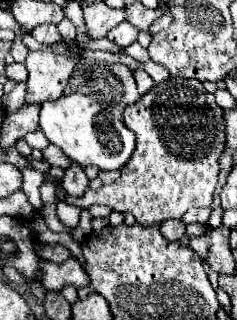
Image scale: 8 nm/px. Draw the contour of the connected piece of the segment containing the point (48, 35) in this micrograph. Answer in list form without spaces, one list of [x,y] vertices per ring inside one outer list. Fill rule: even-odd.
[[[38,25],[36,29],[32,29],[30,35],[38,43],[44,43],[44,45],[52,45],[52,43],[60,41],[60,33],[58,33],[58,27],[56,25]]]

